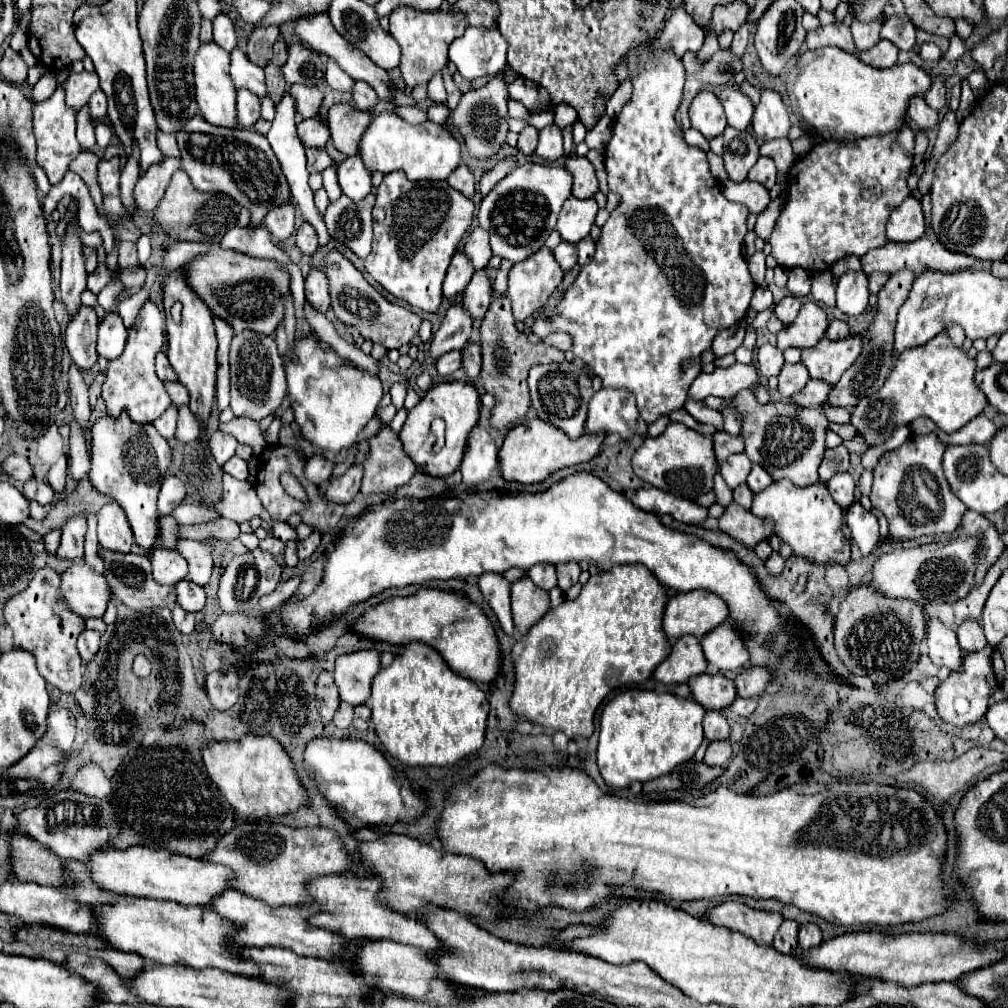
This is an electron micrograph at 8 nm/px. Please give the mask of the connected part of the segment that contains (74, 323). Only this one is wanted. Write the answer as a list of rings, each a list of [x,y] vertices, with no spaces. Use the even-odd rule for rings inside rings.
[[[80,306],[76,318],[70,318],[66,326],[66,348],[76,366],[92,368],[96,364],[96,334],[98,334],[98,316],[90,306]]]

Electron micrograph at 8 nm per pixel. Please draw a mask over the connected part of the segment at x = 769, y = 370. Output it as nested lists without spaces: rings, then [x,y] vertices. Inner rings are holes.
[[[762,344],[756,352],[756,360],[758,360],[758,370],[764,378],[776,376],[784,366],[782,352],[772,344]]]

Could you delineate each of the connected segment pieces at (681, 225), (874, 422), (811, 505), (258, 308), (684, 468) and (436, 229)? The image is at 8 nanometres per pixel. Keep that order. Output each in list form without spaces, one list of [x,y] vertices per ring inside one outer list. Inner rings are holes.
[[[658,36],[650,38],[648,42],[638,46],[636,76],[632,78],[634,92],[632,92],[630,102],[616,116],[612,138],[606,144],[606,152],[604,152],[604,166],[606,166],[606,172],[608,172],[608,186],[610,186],[610,192],[616,192],[620,196],[620,202],[618,202],[616,210],[610,214],[608,222],[600,228],[600,238],[596,240],[596,254],[594,254],[592,262],[582,266],[576,282],[558,300],[558,304],[556,304],[558,314],[554,314],[554,316],[538,316],[534,320],[534,326],[532,326],[532,334],[538,336],[540,340],[544,340],[546,336],[550,336],[554,332],[566,332],[572,338],[574,356],[584,360],[594,370],[594,374],[600,376],[604,388],[624,388],[624,390],[634,394],[638,412],[640,412],[640,416],[644,418],[646,424],[652,424],[662,414],[670,414],[672,410],[678,410],[678,408],[684,406],[686,392],[688,392],[692,380],[700,374],[700,362],[698,362],[700,354],[710,350],[712,340],[716,338],[716,334],[720,330],[730,328],[732,324],[738,324],[738,322],[742,322],[746,318],[746,312],[750,308],[750,298],[752,298],[752,292],[756,288],[756,284],[754,284],[754,280],[752,280],[752,276],[748,272],[748,262],[746,262],[746,258],[742,254],[742,242],[744,242],[744,236],[748,232],[748,228],[746,228],[748,208],[738,204],[738,202],[730,202],[728,198],[724,198],[724,194],[720,192],[718,180],[708,170],[706,154],[700,148],[692,148],[692,146],[688,146],[684,142],[684,132],[676,124],[674,114],[676,114],[676,110],[680,106],[680,100],[682,100],[682,88],[684,88],[686,72],[684,72],[682,60],[674,54],[674,50],[662,48],[662,46],[654,48],[656,40],[658,40]],[[688,358],[692,358],[694,362],[688,366],[688,370],[682,372],[682,368],[684,368]]]
[[[938,334],[926,346],[904,350],[898,356],[896,366],[890,372],[884,386],[874,396],[862,398],[856,404],[856,408],[850,414],[850,424],[856,428],[856,432],[864,438],[864,442],[868,446],[882,446],[894,434],[896,428],[912,424],[918,416],[928,416],[942,432],[956,432],[962,426],[966,426],[972,418],[982,414],[982,410],[986,406],[986,396],[974,384],[974,372],[976,372],[976,362],[972,358],[968,358],[960,348],[952,346],[948,334]]]
[[[790,480],[772,482],[766,490],[754,496],[752,514],[774,522],[776,536],[792,548],[794,556],[808,562],[822,564],[848,564],[850,540],[842,534],[842,508],[832,500],[826,484],[818,482],[808,488],[796,488]]]
[[[208,246],[208,252],[190,258],[182,268],[188,286],[198,298],[212,310],[212,314],[224,316],[234,330],[240,334],[244,330],[274,334],[276,326],[284,316],[282,296],[290,288],[290,276],[270,260],[250,258],[246,254],[238,254],[236,250],[224,250],[222,246]]]
[[[670,422],[668,428],[652,438],[648,436],[642,446],[636,450],[632,458],[632,468],[638,478],[642,478],[646,484],[652,484],[664,492],[670,492],[674,496],[682,496],[688,500],[694,500],[700,494],[706,494],[712,490],[712,478],[718,470],[714,450],[712,450],[712,438],[698,434],[696,430]]]
[[[390,172],[384,176],[382,184],[378,186],[376,194],[376,206],[372,210],[374,218],[374,242],[372,252],[364,260],[366,272],[392,296],[408,302],[410,306],[422,308],[426,312],[436,312],[436,308],[442,302],[442,280],[446,276],[448,264],[464,238],[474,214],[474,202],[470,198],[464,198],[458,190],[452,190],[448,182],[410,182],[404,172]]]

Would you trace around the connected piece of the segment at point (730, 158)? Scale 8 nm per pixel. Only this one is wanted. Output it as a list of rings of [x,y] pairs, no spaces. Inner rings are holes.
[[[730,126],[722,134],[724,138],[724,166],[728,172],[728,178],[734,182],[744,182],[748,170],[754,166],[754,162],[760,158],[758,144],[754,136],[748,132],[732,130]]]

